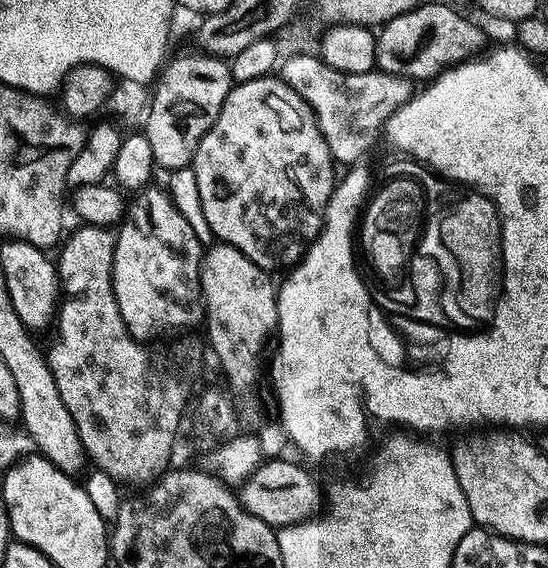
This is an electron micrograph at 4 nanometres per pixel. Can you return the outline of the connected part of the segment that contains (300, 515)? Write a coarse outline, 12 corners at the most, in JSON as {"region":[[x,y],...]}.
{"region":[[263,462],[244,508],[277,529],[319,514],[322,493],[300,465]]}

